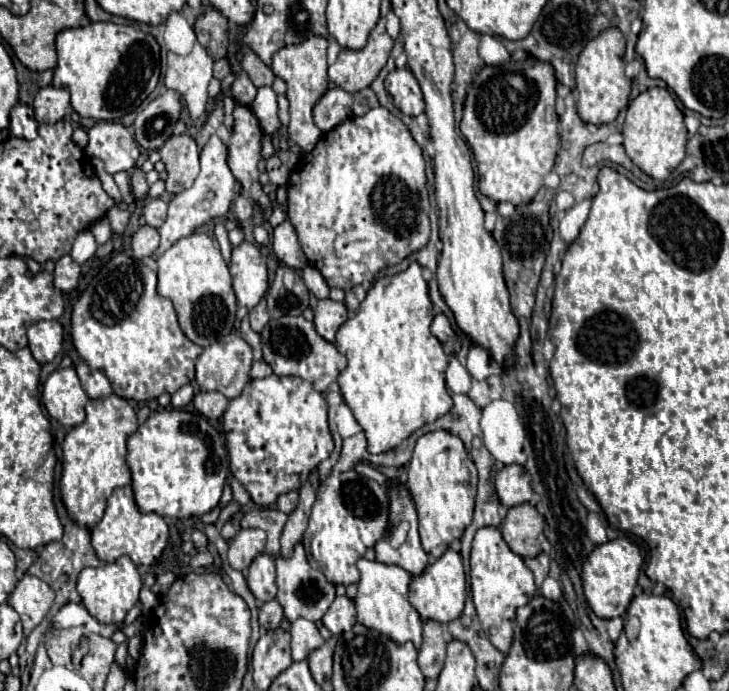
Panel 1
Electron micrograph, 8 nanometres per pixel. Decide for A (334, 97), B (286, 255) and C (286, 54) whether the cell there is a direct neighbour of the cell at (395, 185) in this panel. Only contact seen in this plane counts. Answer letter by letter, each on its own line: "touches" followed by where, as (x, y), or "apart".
A: touches (337, 124)
B: touches (298, 240)
C: touches (314, 146)

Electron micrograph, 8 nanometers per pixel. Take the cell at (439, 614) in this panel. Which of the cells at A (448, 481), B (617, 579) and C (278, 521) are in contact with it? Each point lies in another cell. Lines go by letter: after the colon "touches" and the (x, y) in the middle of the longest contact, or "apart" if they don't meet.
A: touches (442, 551)
B: apart
C: apart

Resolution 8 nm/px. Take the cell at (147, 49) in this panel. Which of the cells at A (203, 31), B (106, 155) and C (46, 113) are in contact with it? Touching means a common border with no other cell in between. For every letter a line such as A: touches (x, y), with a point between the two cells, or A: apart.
A: apart
B: touches (108, 120)
C: touches (66, 90)

